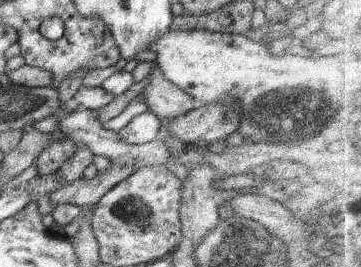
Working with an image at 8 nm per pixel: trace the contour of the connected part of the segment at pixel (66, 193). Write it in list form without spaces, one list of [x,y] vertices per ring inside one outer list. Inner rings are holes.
[[[113,164],[111,168],[97,175],[94,179],[77,179],[52,192],[50,195],[51,205],[54,209],[63,203],[73,203],[81,208],[96,205],[103,198],[103,195],[106,195],[115,185],[132,175],[137,169],[136,165],[120,167]]]

